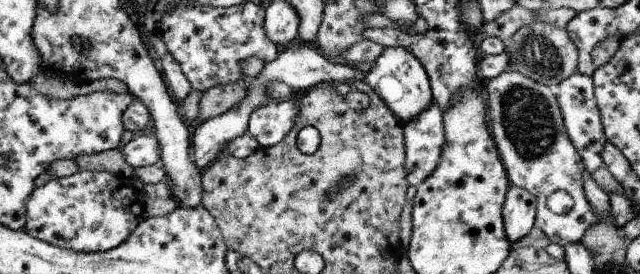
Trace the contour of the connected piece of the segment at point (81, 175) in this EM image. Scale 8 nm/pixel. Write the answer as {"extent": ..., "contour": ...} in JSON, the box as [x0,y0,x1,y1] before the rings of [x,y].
{"extent":[24,170,140,252],"contour":[[[80,170],[72,176],[54,177],[46,185],[35,187],[33,190],[34,197],[30,197],[30,213],[25,213],[25,217],[30,217],[30,225],[25,225],[24,232],[38,240],[74,252],[106,252],[118,248],[118,245],[125,243],[140,224],[140,217],[134,213],[139,193],[134,189],[135,187],[122,181],[120,176],[114,177],[114,174],[107,172]]]}

